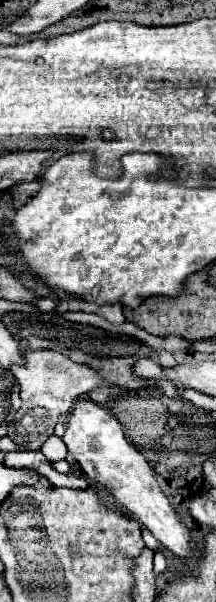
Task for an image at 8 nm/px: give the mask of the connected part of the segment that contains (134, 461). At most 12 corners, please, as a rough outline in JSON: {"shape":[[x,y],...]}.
{"shape":[[77,401],[63,441],[171,553],[189,531],[113,415]]}

